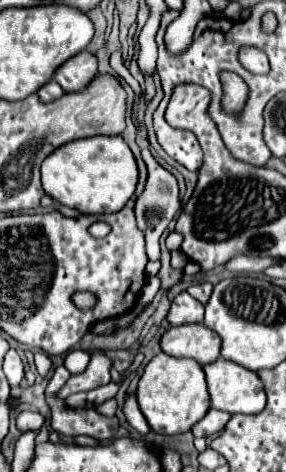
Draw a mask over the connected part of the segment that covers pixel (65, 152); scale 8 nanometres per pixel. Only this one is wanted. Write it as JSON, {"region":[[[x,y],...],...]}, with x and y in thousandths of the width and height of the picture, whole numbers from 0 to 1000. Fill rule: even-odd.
{"region":[[[329,288],[224,305],[147,343],[154,407],[287,453],[392,453],[441,436],[483,390],[483,352],[427,288]]]}

